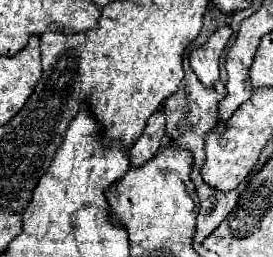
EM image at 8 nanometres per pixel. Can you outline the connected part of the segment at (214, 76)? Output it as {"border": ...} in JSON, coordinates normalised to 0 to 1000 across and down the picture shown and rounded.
{"border":[[[824,93],[766,140],[766,156],[744,171],[744,187],[722,187],[700,202],[692,249],[700,249],[707,280],[722,288],[722,304],[736,311],[736,327],[780,335],[802,311],[802,226],[810,226],[817,187],[832,179],[846,132],[853,132],[853,117]]]}

